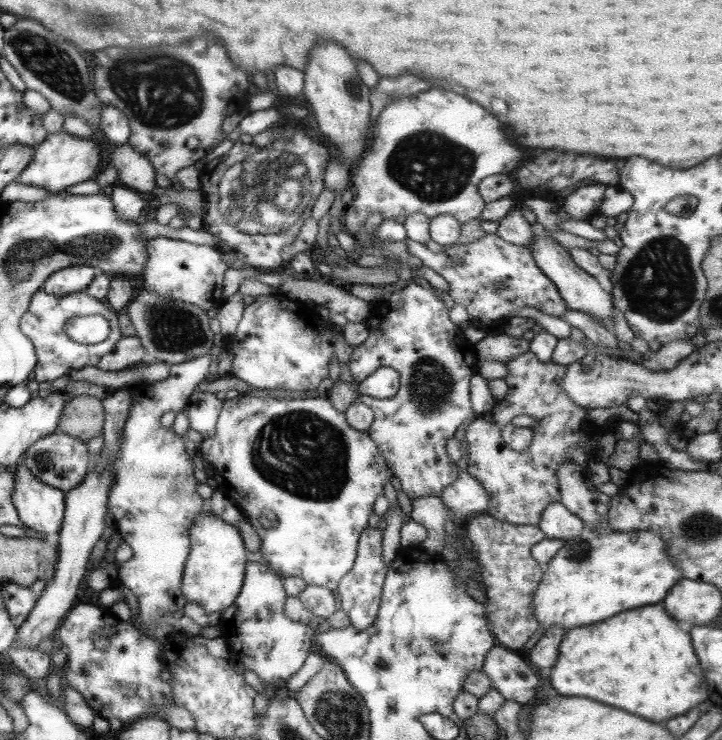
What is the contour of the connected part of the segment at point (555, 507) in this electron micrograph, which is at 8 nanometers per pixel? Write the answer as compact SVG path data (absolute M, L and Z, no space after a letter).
M559 501L551 502L541 512L537 524L543 538L570 539L586 533L583 521L576 514L569 512Z

